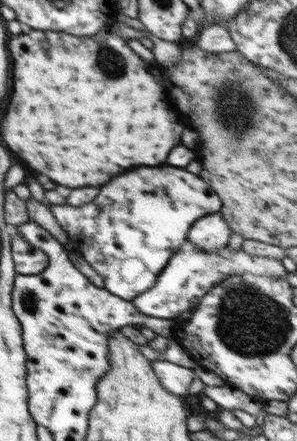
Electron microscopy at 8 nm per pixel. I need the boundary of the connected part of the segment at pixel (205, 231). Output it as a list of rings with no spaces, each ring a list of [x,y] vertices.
[[[216,211],[196,220],[187,239],[204,251],[218,251],[227,246],[232,233],[226,220]]]

